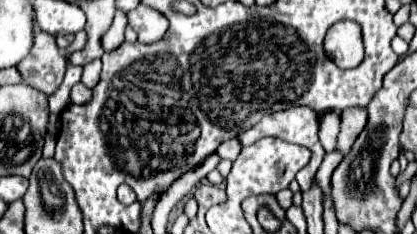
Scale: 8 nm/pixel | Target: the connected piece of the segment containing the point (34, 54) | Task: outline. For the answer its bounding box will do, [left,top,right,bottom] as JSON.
[17,26,65,96]

